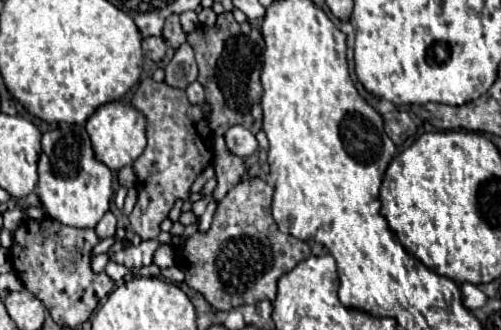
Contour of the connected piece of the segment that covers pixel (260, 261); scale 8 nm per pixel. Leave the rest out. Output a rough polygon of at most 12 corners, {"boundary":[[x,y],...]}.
{"boundary":[[243,179],[207,233],[173,235],[185,283],[229,311],[273,301],[311,249]]}

